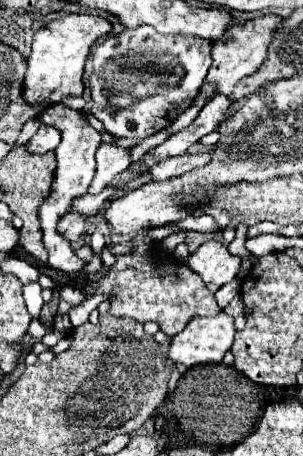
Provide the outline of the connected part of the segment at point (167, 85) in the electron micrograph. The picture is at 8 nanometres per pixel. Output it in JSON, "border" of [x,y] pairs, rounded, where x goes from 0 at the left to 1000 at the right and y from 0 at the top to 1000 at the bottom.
{"border":[[[495,55],[363,77],[310,112],[310,160],[297,169],[304,252],[376,300],[475,305],[521,292],[634,230],[686,164],[693,112],[700,94],[535,77]]]}

